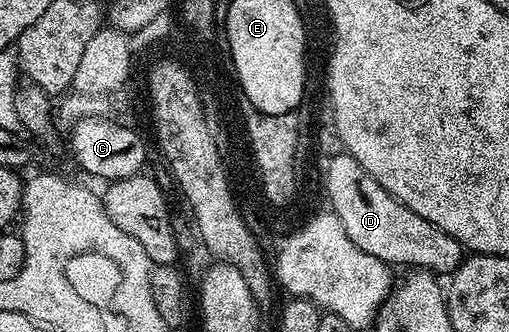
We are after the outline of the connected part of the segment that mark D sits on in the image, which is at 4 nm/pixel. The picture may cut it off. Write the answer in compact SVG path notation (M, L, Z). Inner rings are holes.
M340 151L337 157L329 159L328 166L324 169L324 189L328 192L329 203L332 204L329 205L331 212L338 215L342 227L346 227L346 235L350 235L352 242L362 247L366 255L374 255L390 267L408 265L404 267L426 269L437 275L455 273L457 267L464 261L466 250L458 243L458 239L454 239L454 235L446 235L446 231L434 227L434 223L410 211L410 207L406 207L398 198L390 195L390 191L386 191L386 187L382 187L378 179L374 179L374 175L370 175L370 171L366 171L366 167L362 167L362 163L358 163L358 159L354 159L348 152Z

